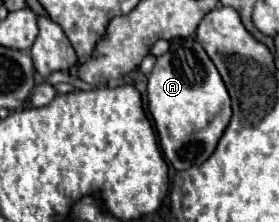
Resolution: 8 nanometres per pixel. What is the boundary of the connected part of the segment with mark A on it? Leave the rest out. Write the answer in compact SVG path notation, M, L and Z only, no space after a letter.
M194 36L170 40L170 50L156 58L148 78L148 110L154 118L162 152L176 170L202 164L216 150L232 116L230 96L214 62Z

